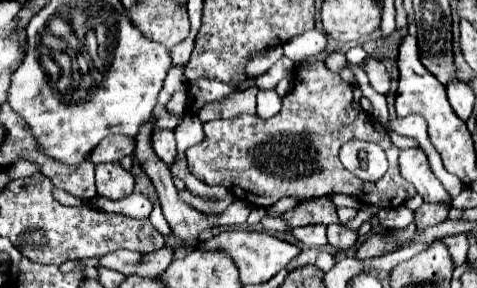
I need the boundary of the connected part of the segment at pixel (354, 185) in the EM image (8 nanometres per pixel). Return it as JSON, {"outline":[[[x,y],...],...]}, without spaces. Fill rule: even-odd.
{"outline":[[[322,60],[300,66],[296,70],[294,88],[286,94],[284,106],[274,118],[264,120],[256,114],[240,114],[230,120],[204,122],[206,138],[202,144],[186,150],[186,160],[192,164],[196,178],[210,186],[224,184],[234,198],[240,198],[250,206],[266,208],[284,196],[316,198],[332,192],[356,196],[362,204],[380,208],[404,206],[416,196],[416,190],[398,172],[398,148],[376,120],[352,110],[354,90],[354,84],[348,84],[338,74],[330,72]],[[350,138],[376,142],[386,152],[390,170],[386,170],[378,184],[364,184],[344,170],[338,152]],[[302,166],[312,166],[312,170],[302,176]]]}

